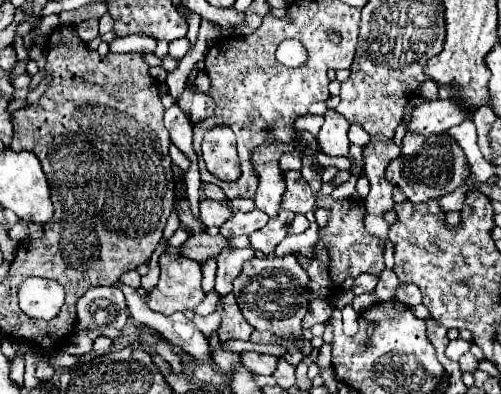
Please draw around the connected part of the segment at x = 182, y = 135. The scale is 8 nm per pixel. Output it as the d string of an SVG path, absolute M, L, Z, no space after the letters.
M174 104L164 114L164 126L170 132L172 142L188 156L190 168L186 172L186 178L192 180L192 176L196 176L196 172L198 172L198 158L196 158L196 152L192 148L192 126L190 126L188 116L182 112L180 106Z

